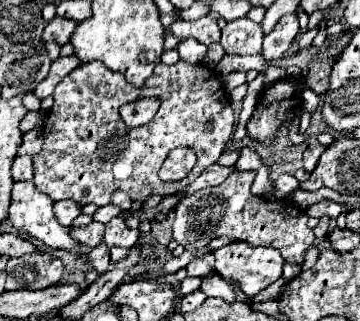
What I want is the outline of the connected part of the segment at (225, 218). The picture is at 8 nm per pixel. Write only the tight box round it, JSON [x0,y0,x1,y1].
[173,172,315,264]

